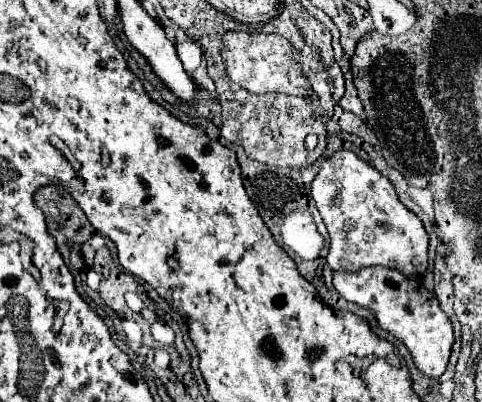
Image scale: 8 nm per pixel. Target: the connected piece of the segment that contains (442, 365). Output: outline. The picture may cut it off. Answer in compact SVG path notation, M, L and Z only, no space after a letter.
M366 267L356 275L334 275L334 287L346 301L370 309L378 325L408 347L414 365L426 377L438 379L444 373L454 343L452 323L442 313L434 293L422 287L422 281L404 279L398 271L388 271L384 267Z

